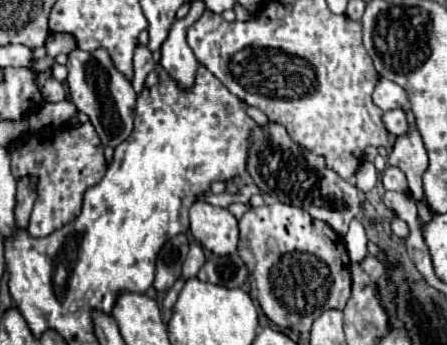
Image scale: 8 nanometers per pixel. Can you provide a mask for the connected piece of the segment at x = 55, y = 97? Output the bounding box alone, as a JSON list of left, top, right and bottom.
[41,78,67,102]

